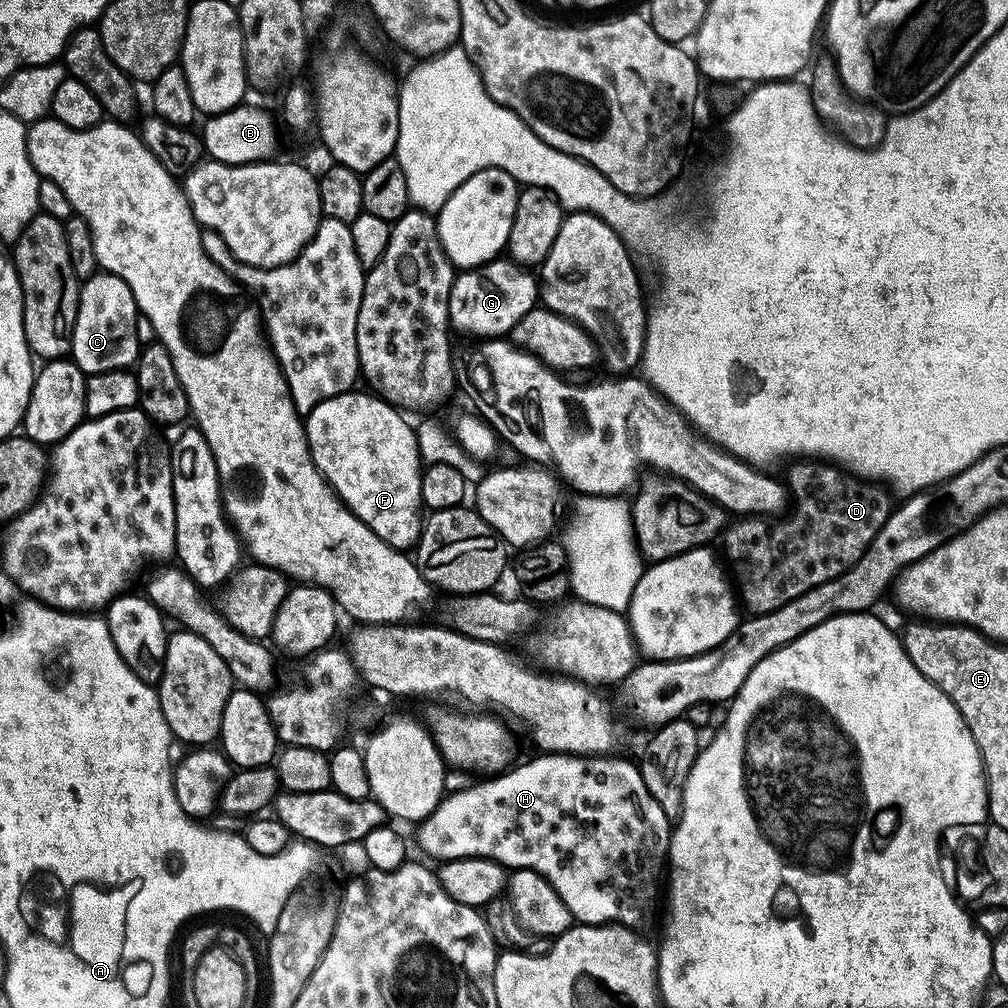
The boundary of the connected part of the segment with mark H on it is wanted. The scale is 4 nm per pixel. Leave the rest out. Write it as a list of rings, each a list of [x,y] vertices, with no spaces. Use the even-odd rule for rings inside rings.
[[[550,752],[536,754],[533,760],[525,764],[517,763],[507,770],[484,778],[481,784],[469,783],[467,788],[459,792],[449,792],[440,801],[437,808],[425,819],[421,820],[416,829],[416,840],[420,848],[428,856],[433,856],[436,862],[457,860],[458,858],[486,858],[498,862],[505,870],[525,868],[534,870],[558,890],[558,898],[566,902],[566,910],[570,910],[576,924],[620,924],[623,928],[644,930],[656,912],[656,903],[662,900],[662,885],[666,880],[666,865],[668,863],[668,843],[672,837],[673,825],[670,818],[654,802],[650,790],[646,790],[646,782],[642,782],[642,774],[635,763],[619,760],[619,755],[605,754],[603,756],[570,756],[567,752]]]

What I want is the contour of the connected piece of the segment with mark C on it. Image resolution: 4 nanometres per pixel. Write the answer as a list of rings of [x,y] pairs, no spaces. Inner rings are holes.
[[[96,271],[80,286],[78,314],[72,331],[71,360],[85,374],[131,369],[142,347],[134,330],[137,315],[138,309],[130,286],[126,286],[126,282],[112,272]]]

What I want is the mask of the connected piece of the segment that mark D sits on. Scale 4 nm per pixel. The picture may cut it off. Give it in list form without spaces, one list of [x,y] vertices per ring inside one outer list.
[[[800,458],[788,466],[786,487],[790,493],[790,511],[779,518],[753,514],[747,518],[736,518],[722,533],[724,552],[728,555],[726,564],[734,577],[739,599],[743,607],[745,604],[749,608],[749,613],[758,616],[778,610],[778,606],[794,602],[798,594],[806,594],[806,590],[814,590],[814,586],[822,586],[822,582],[830,582],[850,570],[850,566],[860,561],[870,542],[874,542],[874,534],[882,530],[894,507],[887,487],[871,480],[862,480],[837,465]]]

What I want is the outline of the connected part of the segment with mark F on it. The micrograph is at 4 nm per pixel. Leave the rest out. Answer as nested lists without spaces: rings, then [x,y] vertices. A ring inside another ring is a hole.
[[[361,390],[343,392],[334,398],[326,398],[326,402],[318,402],[318,406],[314,406],[314,410],[310,410],[306,413],[304,433],[308,439],[312,461],[317,470],[324,476],[324,481],[326,481],[333,491],[336,492],[336,495],[339,496],[340,501],[343,502],[357,518],[362,522],[366,522],[366,526],[370,526],[370,530],[374,530],[374,534],[378,534],[378,538],[382,538],[382,542],[386,542],[390,546],[401,550],[408,550],[420,539],[420,529],[422,527],[423,471],[418,442],[416,441],[416,430],[411,423],[408,425],[407,418],[409,419],[409,417],[405,415],[401,409],[397,408],[395,404],[389,404],[387,400],[380,399],[379,396],[373,394],[371,391],[360,391]]]

